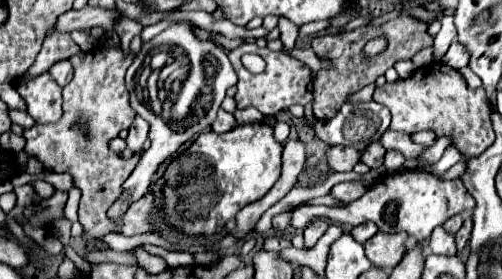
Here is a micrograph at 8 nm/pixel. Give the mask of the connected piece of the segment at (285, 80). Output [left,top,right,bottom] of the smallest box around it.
[229,43,313,117]

